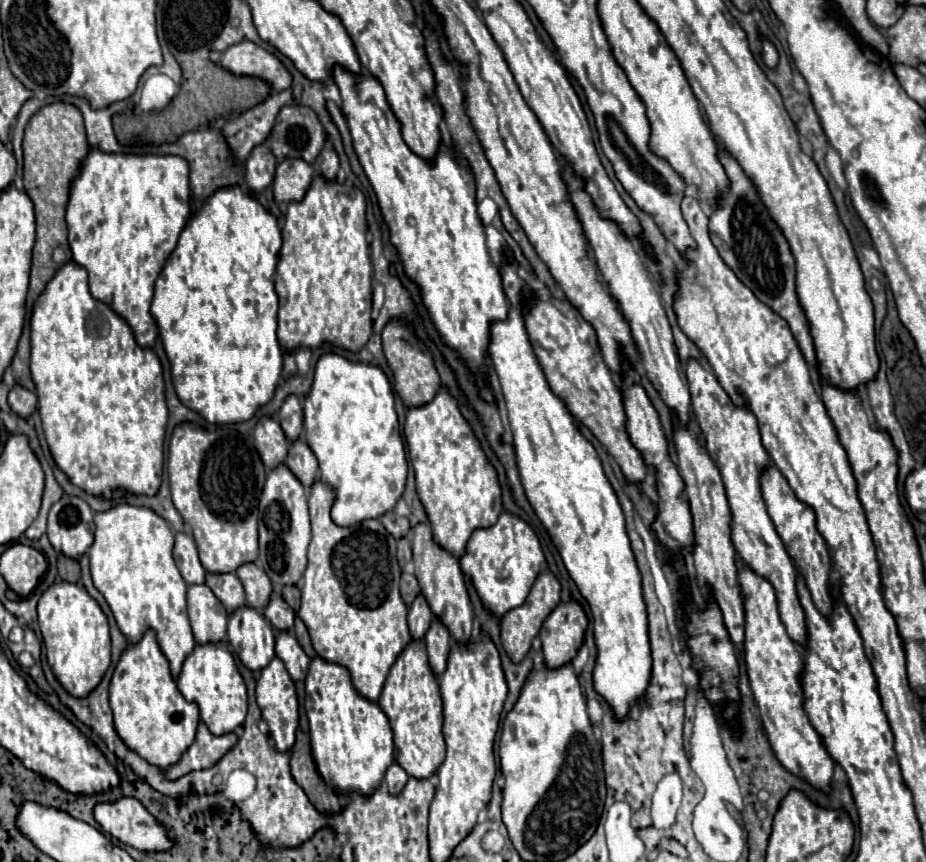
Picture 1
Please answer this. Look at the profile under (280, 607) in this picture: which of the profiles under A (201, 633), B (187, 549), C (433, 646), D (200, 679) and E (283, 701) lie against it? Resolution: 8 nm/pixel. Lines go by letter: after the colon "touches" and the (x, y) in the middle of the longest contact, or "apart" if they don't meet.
A: apart
B: apart
C: apart
D: apart
E: apart

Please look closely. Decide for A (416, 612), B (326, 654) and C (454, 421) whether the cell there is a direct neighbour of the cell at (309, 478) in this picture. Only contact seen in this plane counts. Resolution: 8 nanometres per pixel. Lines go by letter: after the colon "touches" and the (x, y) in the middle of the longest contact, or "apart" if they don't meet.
A: apart
B: touches (313, 483)
C: apart

